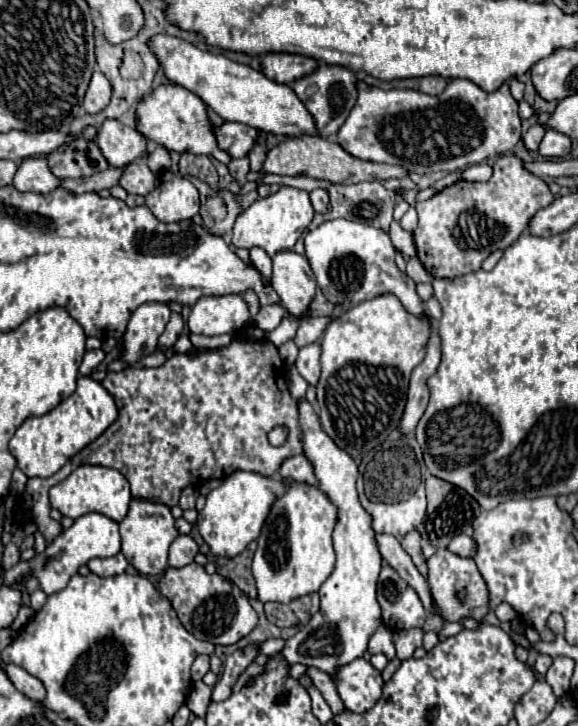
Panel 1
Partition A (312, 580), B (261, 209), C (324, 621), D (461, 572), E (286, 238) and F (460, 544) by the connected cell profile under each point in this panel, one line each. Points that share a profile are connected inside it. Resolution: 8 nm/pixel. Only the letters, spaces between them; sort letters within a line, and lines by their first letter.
A
B E
C
D
F

